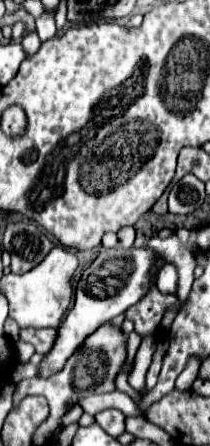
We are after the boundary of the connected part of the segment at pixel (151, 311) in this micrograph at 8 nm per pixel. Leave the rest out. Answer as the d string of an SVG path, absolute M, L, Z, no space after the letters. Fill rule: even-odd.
M151 287L151 291L139 303L127 309L127 319L131 319L135 323L135 331L145 337L159 329L165 309L175 303L179 303L175 295L163 295L157 287Z

